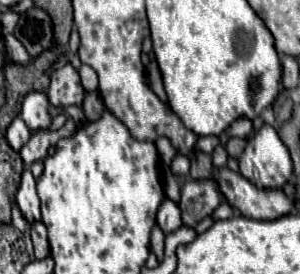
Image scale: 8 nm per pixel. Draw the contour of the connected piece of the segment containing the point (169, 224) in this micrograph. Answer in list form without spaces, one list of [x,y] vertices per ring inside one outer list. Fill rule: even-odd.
[[[165,199],[159,207],[159,213],[157,213],[157,225],[161,227],[161,231],[167,235],[175,229],[181,227],[181,211],[177,207],[177,203]]]

